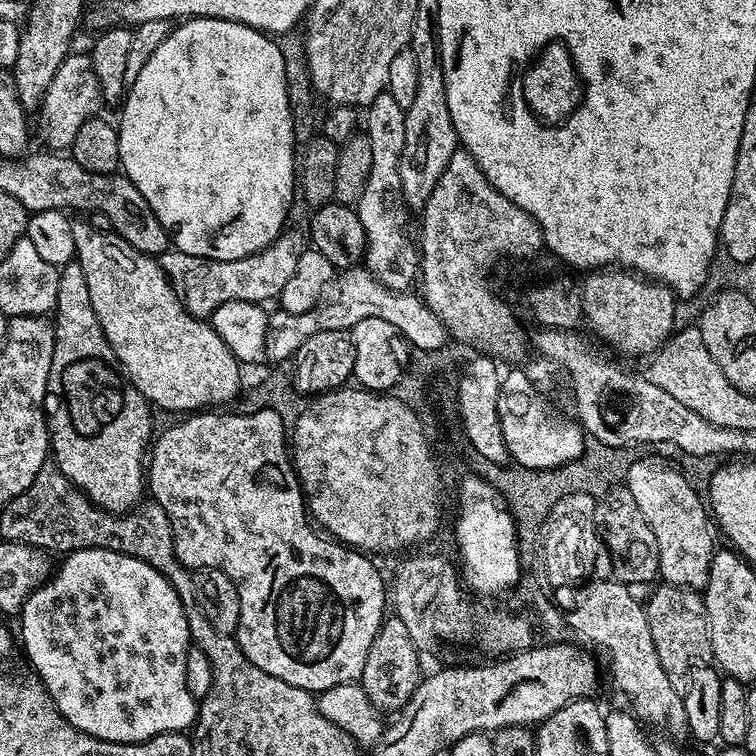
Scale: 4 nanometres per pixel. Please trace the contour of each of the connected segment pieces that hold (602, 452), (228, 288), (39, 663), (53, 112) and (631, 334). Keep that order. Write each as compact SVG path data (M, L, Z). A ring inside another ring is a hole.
M591 439L584 445L583 454L574 462L564 464L560 468L548 468L540 471L537 468L520 468L517 465L509 465L507 470L512 477L508 484L516 493L510 496L509 511L517 523L532 524L540 522L544 516L544 508L550 503L560 500L565 495L580 493L593 498L598 498L612 487L621 485L628 474L632 456L628 448L606 446L597 440Z
M281 234L262 251L242 259L206 259L175 248L161 253L158 259L160 268L167 274L176 295L183 300L184 308L192 316L207 319L218 305L225 302L254 301L264 304L270 299L277 299L295 273L298 255L295 242L288 234Z
M79 548L77 552L67 553L61 560L64 561L61 564L59 561L51 577L45 580L39 588L34 589L30 598L25 602L24 608L18 613L18 621L20 620L18 636L22 641L22 652L26 660L26 655L28 655L27 663L46 686L62 718L66 718L70 726L94 738L102 738L106 742L118 742L119 744L137 744L167 732L187 733L196 723L198 701L190 694L190 690L186 690L186 654L190 647L188 619L174 586L170 586L170 582L166 582L166 578L161 572L154 570L154 566L133 556L127 556L125 552L115 552L105 548Z
M73 51L58 66L50 86L44 95L44 102L38 109L40 115L40 132L49 149L68 150L74 142L74 134L78 134L78 126L91 116L97 115L102 108L102 97L98 86L98 74L94 74L91 55Z
M592 270L587 273L588 276L579 285L580 289L580 315L583 323L588 323L588 328L601 340L604 344L609 344L616 352L621 352L624 356L641 356L641 358L647 357L649 354L656 351L669 336L672 335L674 329L677 327L676 319L674 318L674 310L678 303L678 297L675 292L669 290L664 284L658 284L655 280L645 278L631 270Z

